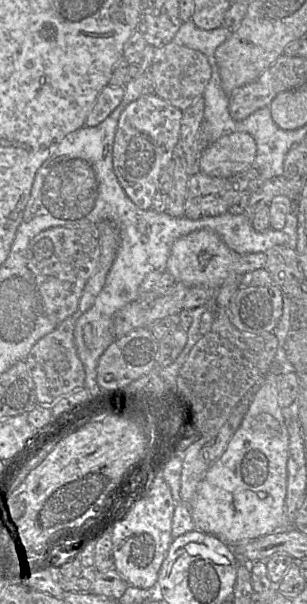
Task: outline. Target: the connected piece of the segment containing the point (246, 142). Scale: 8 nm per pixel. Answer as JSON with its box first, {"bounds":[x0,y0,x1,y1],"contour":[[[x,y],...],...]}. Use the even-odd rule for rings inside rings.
{"bounds":[199,132,257,177],"contour":[[[235,132],[209,145],[199,159],[200,173],[230,177],[253,166],[257,146],[254,138],[245,132]]]}

